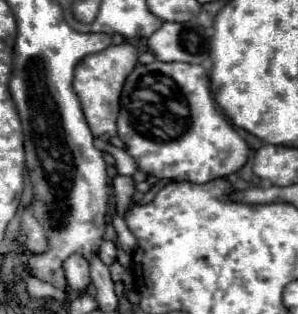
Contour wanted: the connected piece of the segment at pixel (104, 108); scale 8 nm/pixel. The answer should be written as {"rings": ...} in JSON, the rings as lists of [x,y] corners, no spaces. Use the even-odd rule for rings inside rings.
{"rings":[[[123,41],[119,45],[109,45],[105,51],[97,53],[97,55],[87,55],[75,67],[73,91],[81,99],[81,107],[83,107],[91,133],[99,139],[107,141],[109,137],[117,135],[115,121],[117,121],[117,113],[119,113],[119,95],[121,95],[121,89],[123,89],[123,83],[125,83],[129,71],[133,71],[133,67],[137,65],[137,57],[139,57],[137,49],[131,43]]]}

